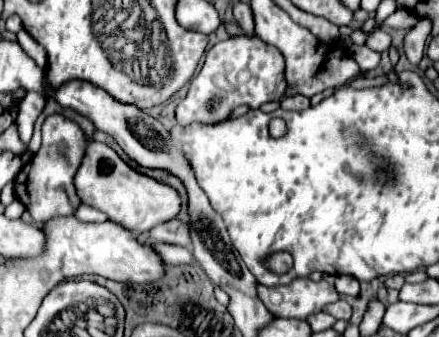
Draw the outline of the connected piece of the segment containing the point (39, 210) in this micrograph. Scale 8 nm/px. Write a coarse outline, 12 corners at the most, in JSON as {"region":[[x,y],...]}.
{"region":[[58,114],[16,176],[36,224],[82,204],[74,176],[90,138]]}

